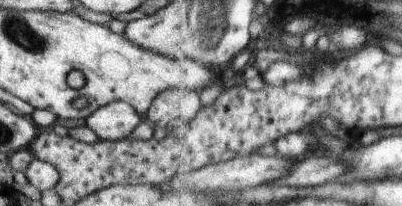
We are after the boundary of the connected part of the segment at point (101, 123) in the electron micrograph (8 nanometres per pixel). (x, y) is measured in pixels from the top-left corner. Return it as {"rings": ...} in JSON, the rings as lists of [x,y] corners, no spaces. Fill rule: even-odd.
{"rings":[[[125,101],[109,102],[95,110],[86,119],[86,126],[96,133],[98,139],[119,141],[133,133],[133,129],[144,120],[133,105]]]}

